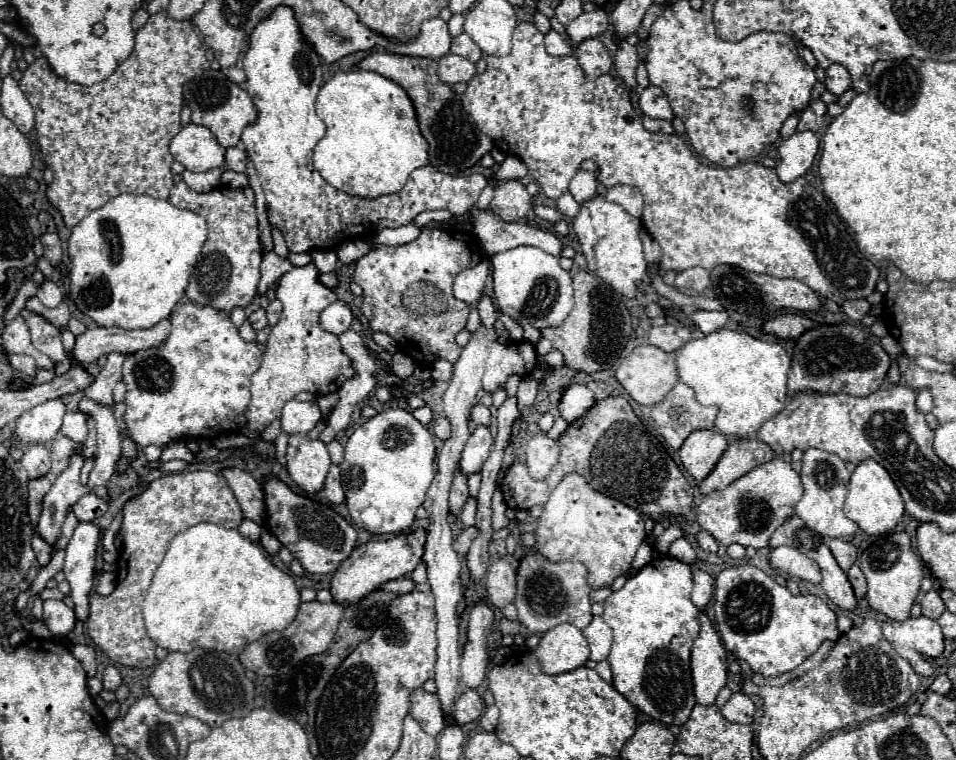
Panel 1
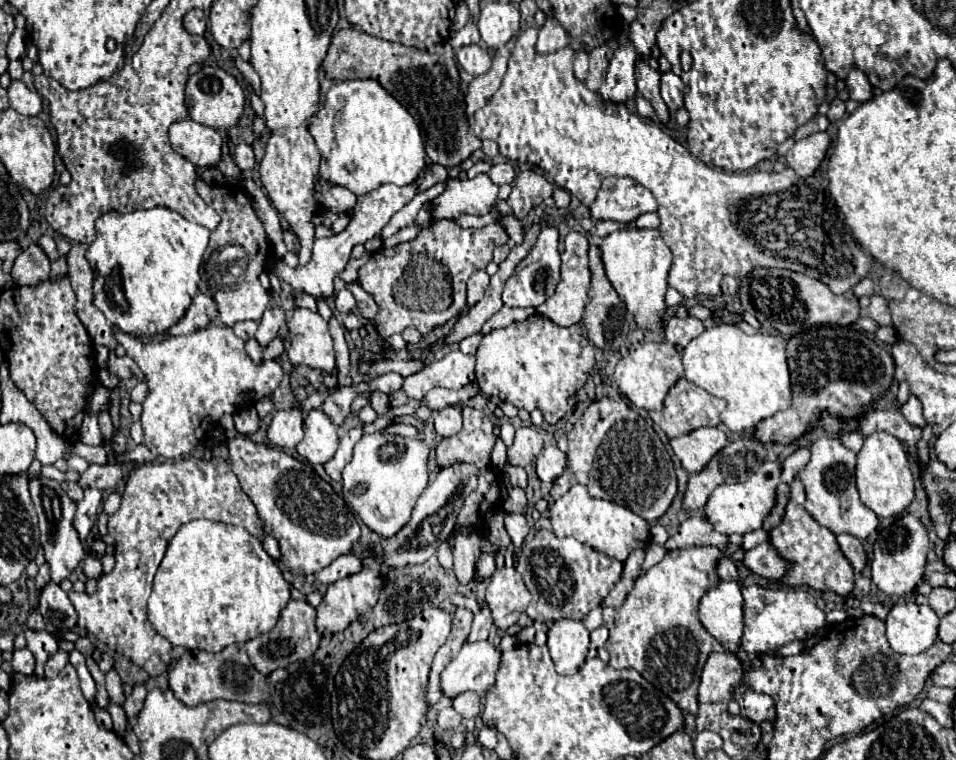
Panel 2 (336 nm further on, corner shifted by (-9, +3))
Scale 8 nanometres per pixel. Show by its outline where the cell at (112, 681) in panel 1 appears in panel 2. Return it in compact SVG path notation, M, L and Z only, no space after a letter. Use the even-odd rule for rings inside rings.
M115 670L107 672L107 692L109 692L109 698L111 702L115 704L123 704L125 702L125 696L123 696L123 690L121 690L121 680L119 680L119 674Z

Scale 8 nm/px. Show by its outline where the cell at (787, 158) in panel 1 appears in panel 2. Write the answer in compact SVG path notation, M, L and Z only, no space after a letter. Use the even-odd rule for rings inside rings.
M825 132L811 134L803 140L797 140L795 146L787 152L785 160L799 176L807 178L817 170L817 166L825 158L825 152L827 152L829 144L831 144L831 140Z

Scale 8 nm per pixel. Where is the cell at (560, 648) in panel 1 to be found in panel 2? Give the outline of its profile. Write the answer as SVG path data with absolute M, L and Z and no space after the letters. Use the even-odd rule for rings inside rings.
M559 620L547 632L547 646L559 674L575 674L587 658L589 630L577 620Z

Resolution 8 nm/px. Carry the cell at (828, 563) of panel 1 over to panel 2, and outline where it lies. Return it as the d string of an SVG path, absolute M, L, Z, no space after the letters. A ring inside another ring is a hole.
M799 478L791 482L791 498L787 504L787 512L783 522L769 534L769 542L777 548L777 552L791 562L791 568L787 576L783 578L785 584L789 586L809 586L813 590L821 592L835 592L839 596L851 594L855 584L853 584L853 568L845 554L841 552L837 538L831 530L825 526L817 524L813 516L805 510L805 490Z

